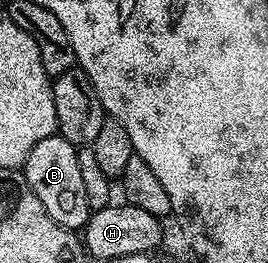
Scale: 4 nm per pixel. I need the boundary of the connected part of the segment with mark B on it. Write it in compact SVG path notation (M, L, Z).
M53 134L40 140L40 144L36 144L32 152L28 152L24 167L26 182L32 188L32 192L36 192L36 200L44 204L44 212L48 212L48 216L52 216L56 224L75 232L85 227L92 213L88 196L84 196L78 152L79 147L64 140L61 134Z

